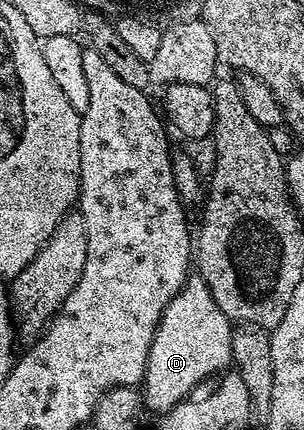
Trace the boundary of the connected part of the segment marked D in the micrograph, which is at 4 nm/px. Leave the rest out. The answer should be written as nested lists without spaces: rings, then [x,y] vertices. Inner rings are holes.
[[[198,277],[188,278],[182,289],[169,301],[155,330],[141,384],[146,410],[154,413],[171,411],[194,392],[191,390],[198,383],[205,382],[210,375],[218,376],[226,372],[232,366],[232,330],[231,320],[221,313],[221,309],[217,309],[217,301],[213,301],[209,285]]]

